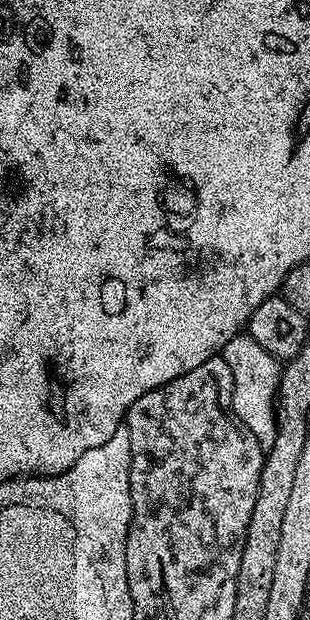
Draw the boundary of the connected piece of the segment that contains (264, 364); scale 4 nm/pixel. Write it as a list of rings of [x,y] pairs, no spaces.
[[[239,334],[227,342],[223,349],[227,366],[231,366],[233,379],[233,412],[241,425],[263,446],[272,444],[277,433],[277,418],[275,401],[277,399],[277,384],[281,381],[282,365],[259,346],[247,334]]]

